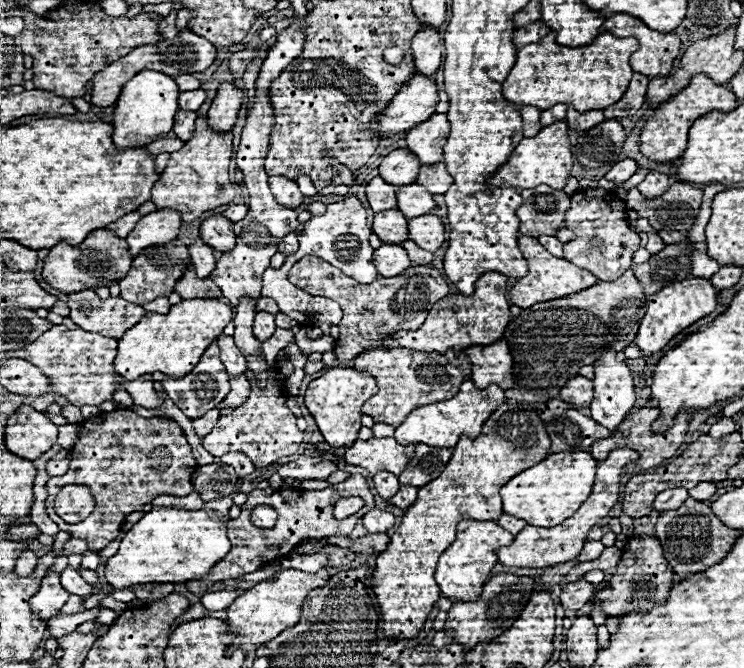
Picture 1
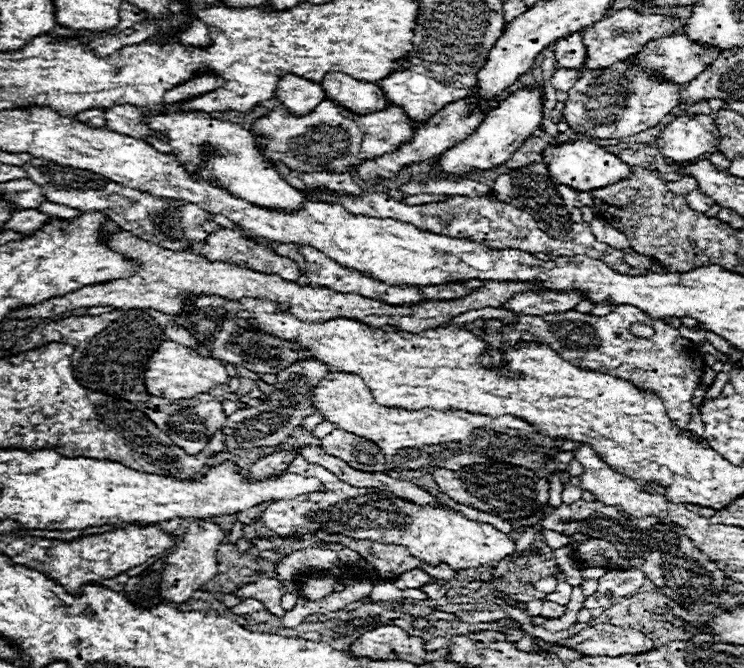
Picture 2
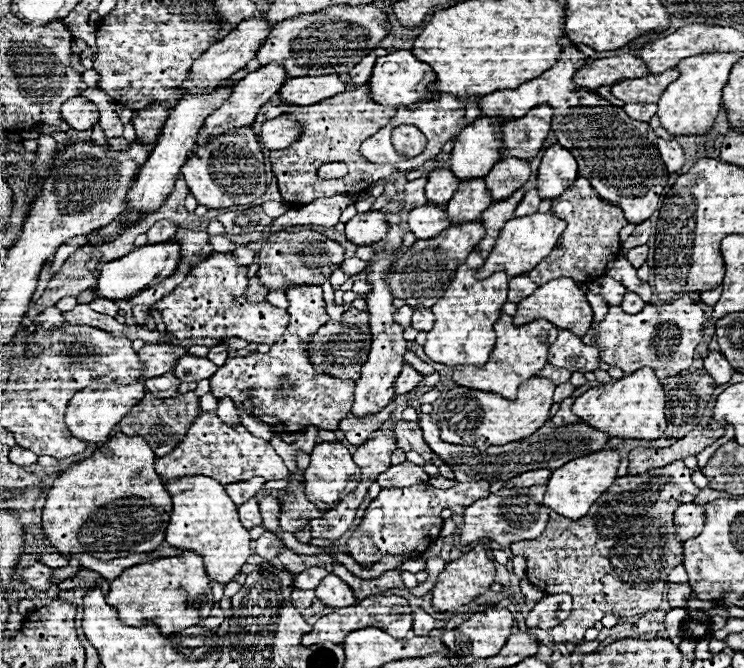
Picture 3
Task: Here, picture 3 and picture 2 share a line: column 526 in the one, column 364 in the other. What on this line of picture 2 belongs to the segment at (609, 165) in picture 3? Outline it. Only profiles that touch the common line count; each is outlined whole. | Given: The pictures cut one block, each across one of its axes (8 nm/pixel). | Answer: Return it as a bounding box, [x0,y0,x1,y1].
[320,72,386,114]

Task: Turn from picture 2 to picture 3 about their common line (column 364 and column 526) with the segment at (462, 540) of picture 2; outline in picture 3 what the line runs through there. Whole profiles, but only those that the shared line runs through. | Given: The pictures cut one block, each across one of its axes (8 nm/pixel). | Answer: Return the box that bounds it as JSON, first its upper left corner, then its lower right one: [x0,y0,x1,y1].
[460,486,552,546]

